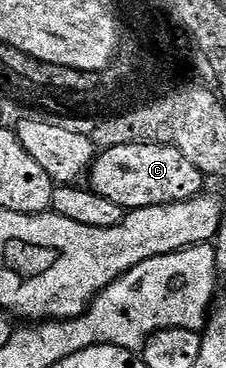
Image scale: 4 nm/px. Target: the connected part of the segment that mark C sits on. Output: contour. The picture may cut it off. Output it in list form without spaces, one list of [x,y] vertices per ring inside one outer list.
[[[126,144],[103,149],[88,173],[89,187],[125,211],[178,203],[203,193],[205,175],[197,163],[173,146]]]

